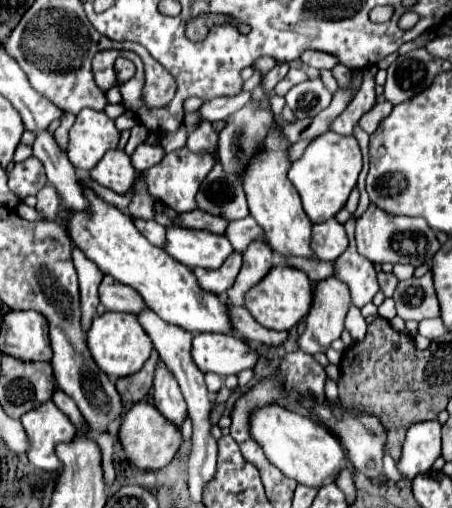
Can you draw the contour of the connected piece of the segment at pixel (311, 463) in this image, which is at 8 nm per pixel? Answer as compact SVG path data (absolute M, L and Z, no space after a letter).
M267 406L255 412L251 416L251 436L261 444L269 462L299 484L323 488L329 482L335 482L343 470L345 450L341 442L327 428L287 408Z

